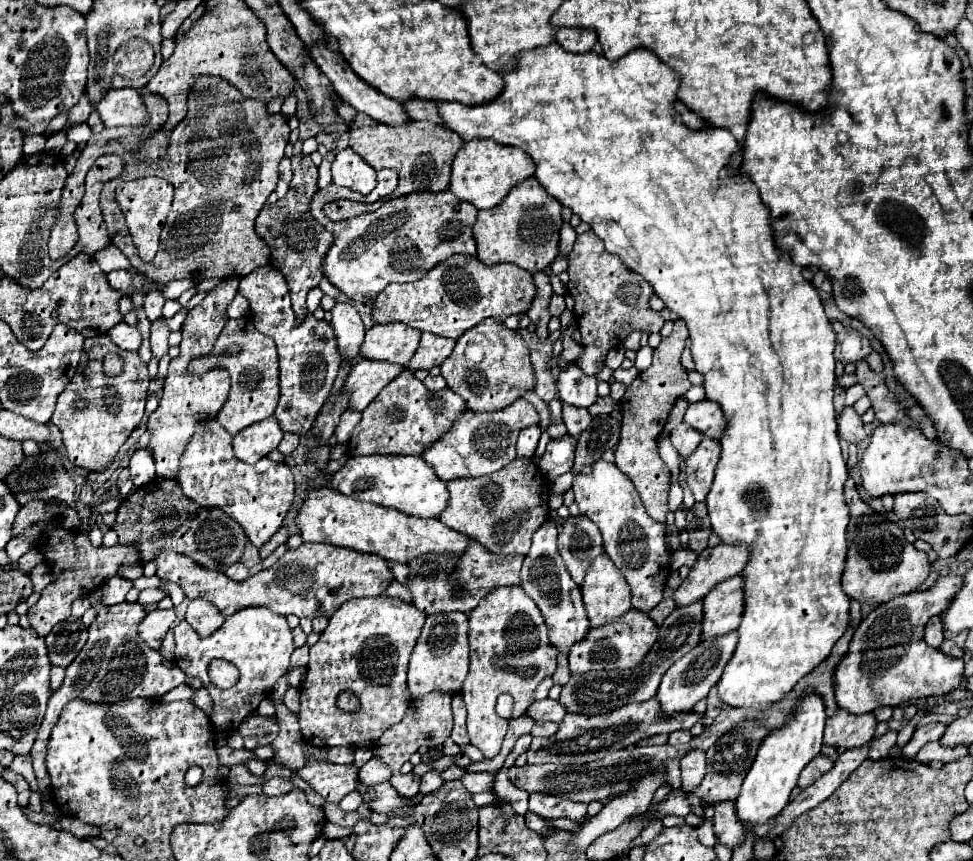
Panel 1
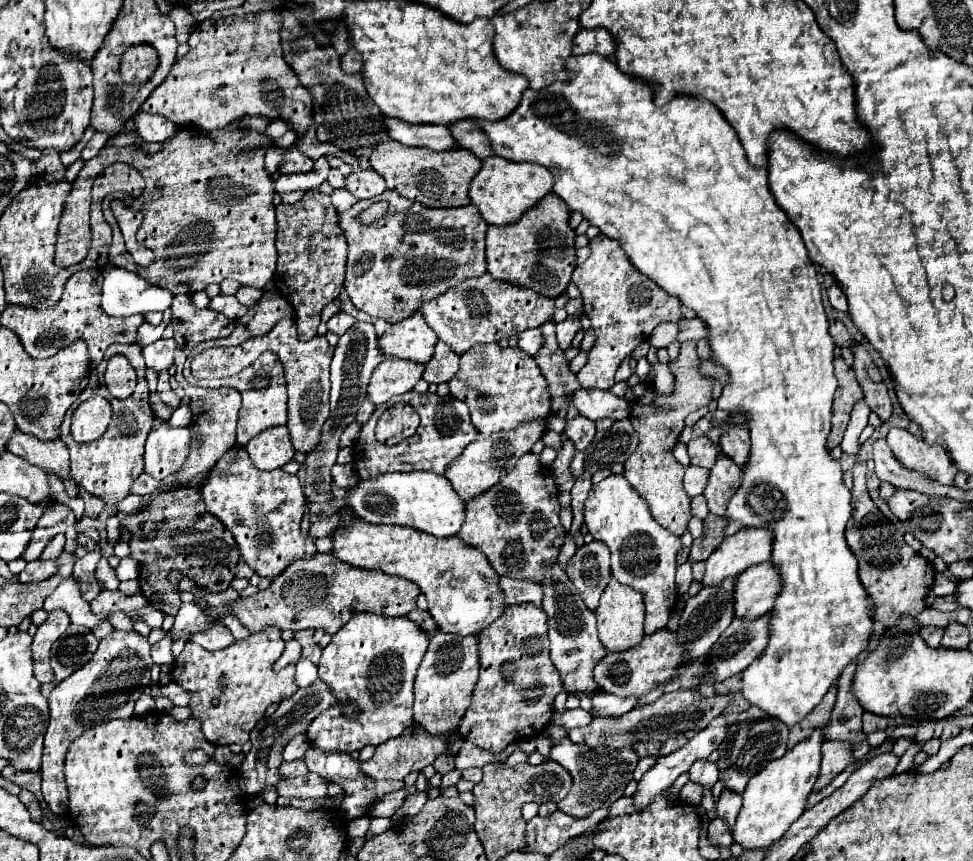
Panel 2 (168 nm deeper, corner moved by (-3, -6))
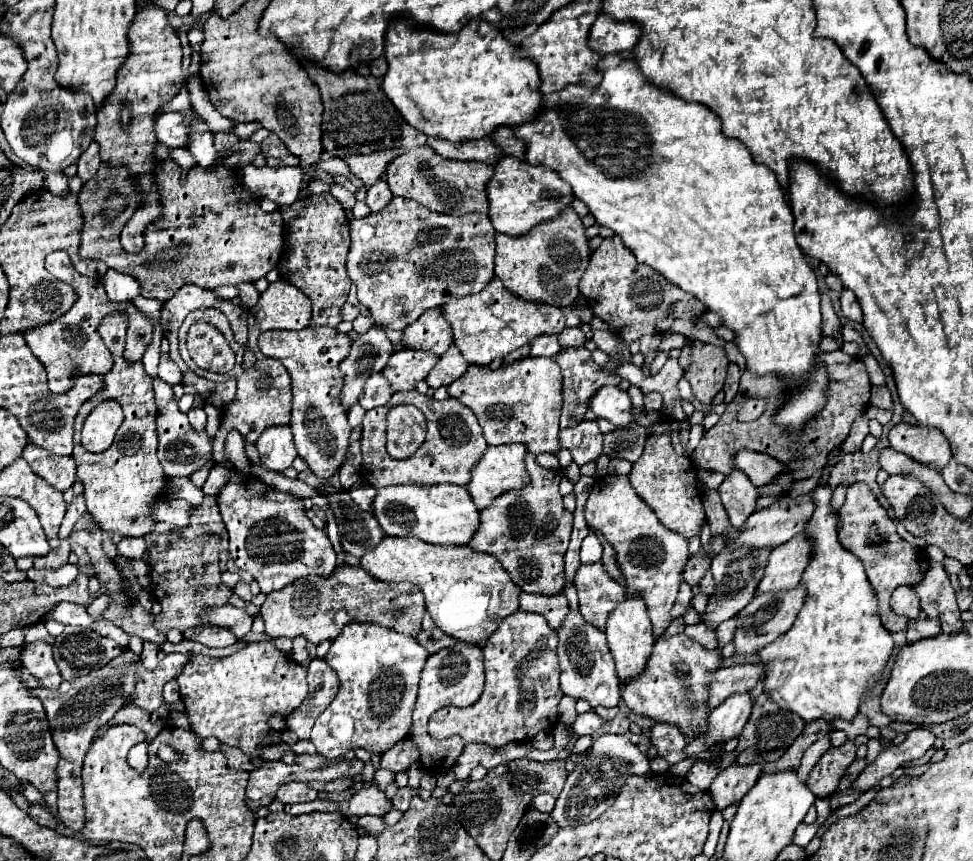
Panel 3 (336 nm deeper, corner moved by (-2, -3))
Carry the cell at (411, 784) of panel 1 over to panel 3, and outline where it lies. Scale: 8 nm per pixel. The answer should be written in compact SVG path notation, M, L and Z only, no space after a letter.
M370 785L354 793L352 799L338 803L338 809L346 817L360 817L360 815L382 817L392 809L392 801L380 787Z

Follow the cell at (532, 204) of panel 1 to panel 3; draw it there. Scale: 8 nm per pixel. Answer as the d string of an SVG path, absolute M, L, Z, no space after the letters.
M566 207L558 217L534 225L526 235L512 237L496 233L496 277L508 291L522 299L540 301L556 307L568 307L578 297L578 279L590 257L584 225L572 207Z

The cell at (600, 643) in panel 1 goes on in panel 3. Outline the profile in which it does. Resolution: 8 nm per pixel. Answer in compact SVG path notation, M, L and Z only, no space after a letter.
M678 633L672 637L660 637L654 641L642 673L630 677L622 685L622 699L634 713L676 725L686 737L694 737L694 733L706 725L706 717L710 715L706 707L706 683L710 681L710 673L720 667L722 655L718 651L706 651L688 635Z

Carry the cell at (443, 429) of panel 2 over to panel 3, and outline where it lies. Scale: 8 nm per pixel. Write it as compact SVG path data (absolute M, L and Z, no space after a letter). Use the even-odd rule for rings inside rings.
M396 391L390 401L382 407L374 407L366 411L364 423L362 423L362 479L370 483L372 487L386 487L386 485L400 485L400 483L412 483L412 485L434 485L434 483L452 483L452 485L468 485L470 481L470 465L478 461L482 455L482 449L486 449L486 439L482 435L482 429L476 421L476 415L456 401L454 397L448 397L444 401L436 401L428 395L412 391ZM400 403L412 403L416 405L424 415L428 423L428 433L420 449L416 449L414 455L406 459L394 459L386 453L386 421L384 415L388 413L390 405Z

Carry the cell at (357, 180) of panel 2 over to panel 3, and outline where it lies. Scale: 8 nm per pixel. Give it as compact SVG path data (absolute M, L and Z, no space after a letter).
M378 179L374 185L366 187L366 205L372 211L382 209L390 199L392 199L392 193L390 193L390 189L388 189L384 179Z

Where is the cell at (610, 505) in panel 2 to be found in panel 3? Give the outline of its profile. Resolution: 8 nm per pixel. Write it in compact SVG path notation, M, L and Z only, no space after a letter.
M604 475L592 485L586 501L586 523L592 531L598 531L616 551L616 563L624 577L624 587L636 589L646 601L654 637L662 637L666 627L672 623L670 609L678 595L680 573L690 557L688 539L664 527L656 513L636 495L626 475Z

